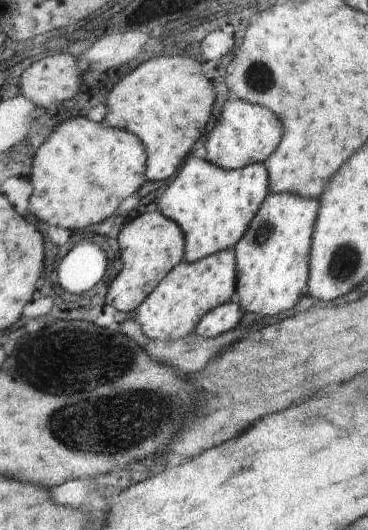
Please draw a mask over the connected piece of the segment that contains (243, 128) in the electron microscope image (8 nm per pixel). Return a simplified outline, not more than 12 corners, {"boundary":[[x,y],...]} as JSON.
{"boundary":[[239,98],[224,103],[201,153],[226,170],[266,162],[278,117]]}

